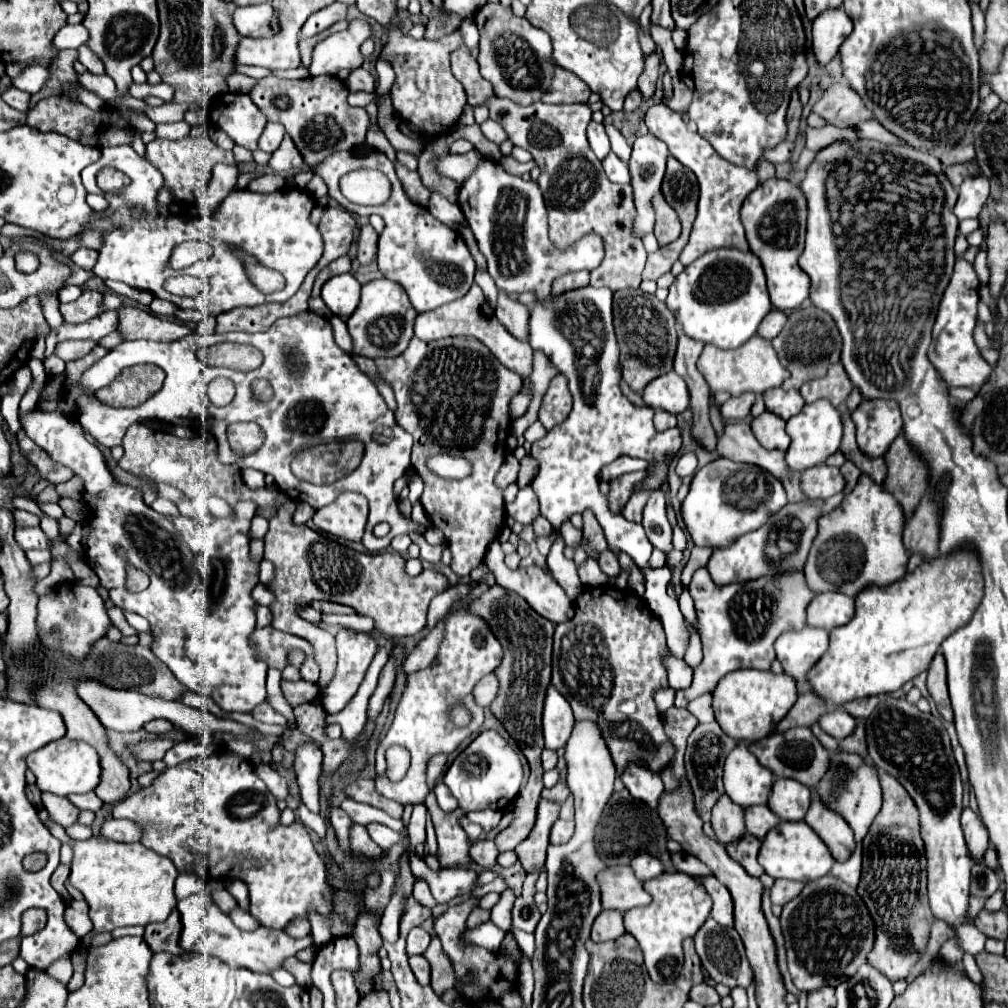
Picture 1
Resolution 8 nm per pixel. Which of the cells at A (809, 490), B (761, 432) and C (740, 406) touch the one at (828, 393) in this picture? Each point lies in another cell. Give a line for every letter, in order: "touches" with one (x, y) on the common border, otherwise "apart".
A: apart
B: apart
C: apart

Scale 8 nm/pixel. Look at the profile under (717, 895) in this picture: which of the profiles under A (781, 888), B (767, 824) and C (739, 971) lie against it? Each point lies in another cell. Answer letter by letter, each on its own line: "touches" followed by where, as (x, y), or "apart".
A: apart
B: apart
C: touches (720, 924)

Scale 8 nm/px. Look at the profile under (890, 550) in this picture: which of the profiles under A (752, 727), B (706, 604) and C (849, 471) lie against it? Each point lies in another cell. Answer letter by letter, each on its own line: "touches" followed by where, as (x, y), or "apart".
A: apart
B: touches (806, 582)
C: touches (854, 485)

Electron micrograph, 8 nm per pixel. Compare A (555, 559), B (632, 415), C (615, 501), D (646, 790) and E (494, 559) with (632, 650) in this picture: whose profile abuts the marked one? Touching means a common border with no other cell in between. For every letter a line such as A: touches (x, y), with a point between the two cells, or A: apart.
A: touches (578, 593)
B: touches (658, 620)
C: apart
D: touches (641, 765)
E: touches (569, 618)

